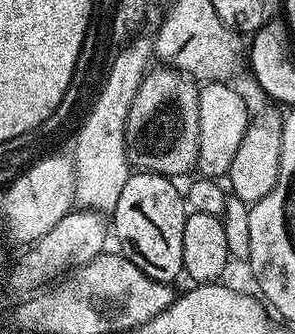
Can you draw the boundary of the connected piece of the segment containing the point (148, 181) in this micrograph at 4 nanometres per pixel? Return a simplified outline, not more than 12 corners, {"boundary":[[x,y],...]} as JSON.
{"boundary":[[131,173],[112,212],[127,260],[183,273],[188,207],[164,174]]}

